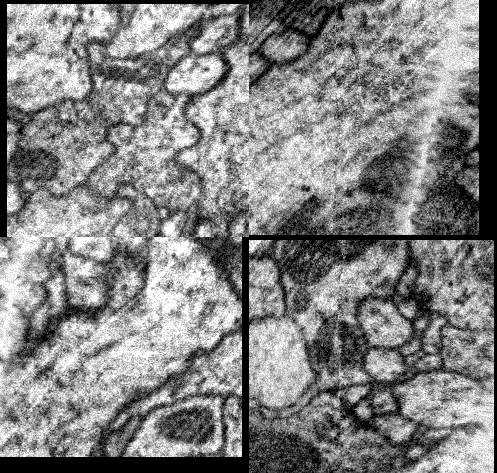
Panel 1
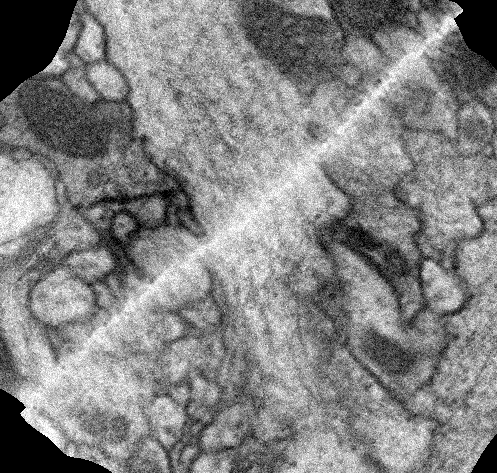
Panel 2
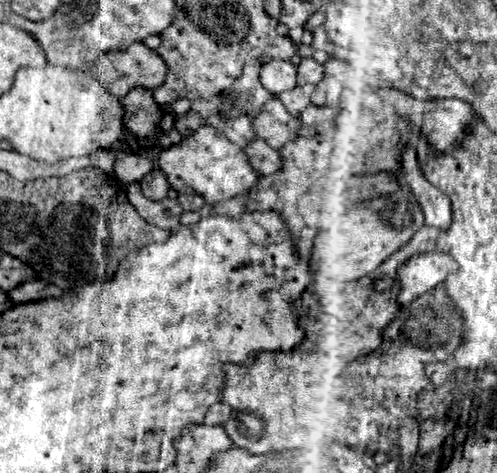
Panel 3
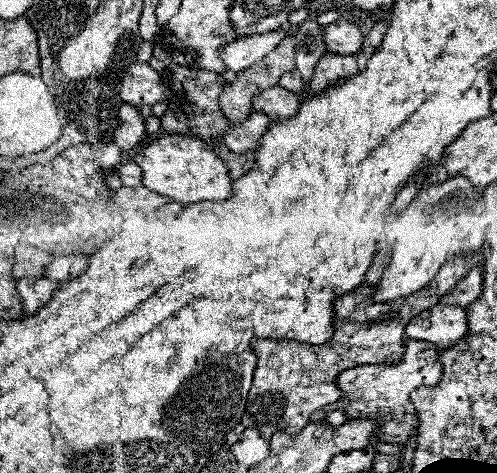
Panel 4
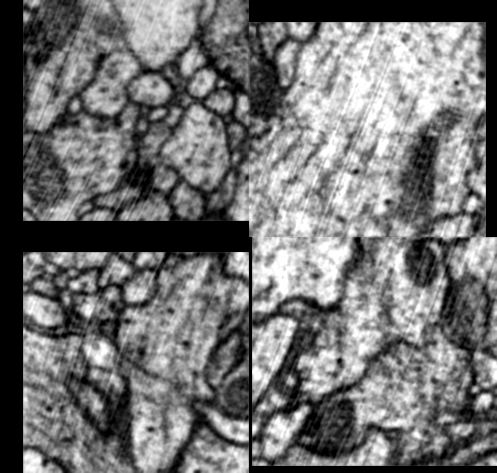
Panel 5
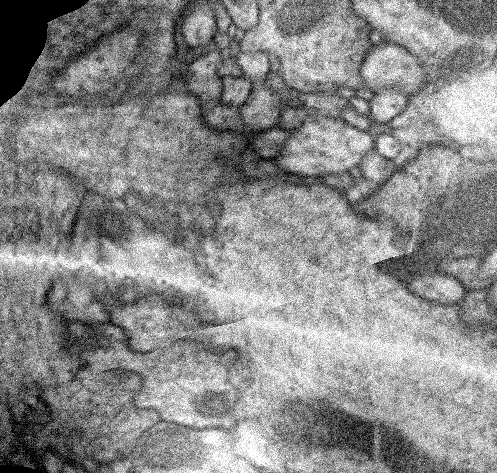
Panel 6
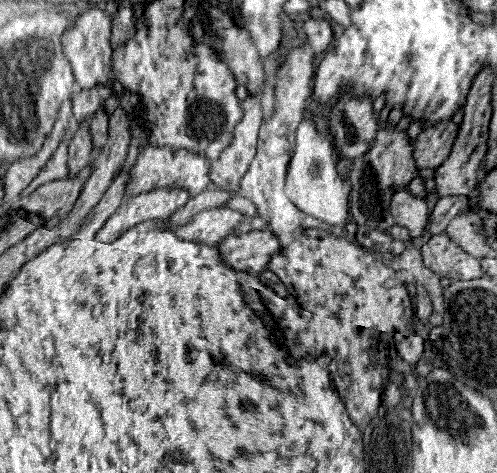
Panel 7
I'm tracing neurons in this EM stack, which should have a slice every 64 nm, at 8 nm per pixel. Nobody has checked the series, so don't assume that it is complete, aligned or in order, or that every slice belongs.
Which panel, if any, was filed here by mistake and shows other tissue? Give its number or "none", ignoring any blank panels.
7

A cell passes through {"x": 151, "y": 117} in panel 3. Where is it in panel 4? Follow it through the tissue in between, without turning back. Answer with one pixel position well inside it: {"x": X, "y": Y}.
{"x": 131, "y": 122}

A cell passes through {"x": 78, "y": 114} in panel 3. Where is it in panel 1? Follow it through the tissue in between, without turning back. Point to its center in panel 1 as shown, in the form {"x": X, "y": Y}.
{"x": 268, "y": 359}

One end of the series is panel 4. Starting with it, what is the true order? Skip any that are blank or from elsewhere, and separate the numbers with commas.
4, 1, 2, 6, 5, 3

